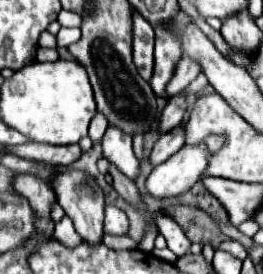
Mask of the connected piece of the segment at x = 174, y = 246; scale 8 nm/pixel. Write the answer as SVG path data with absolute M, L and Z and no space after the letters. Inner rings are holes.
M157 212L157 226L159 226L159 232L165 236L167 240L167 246L169 250L175 254L175 256L185 256L189 252L189 238L185 236L185 232L181 230L181 226L167 214L167 212Z

